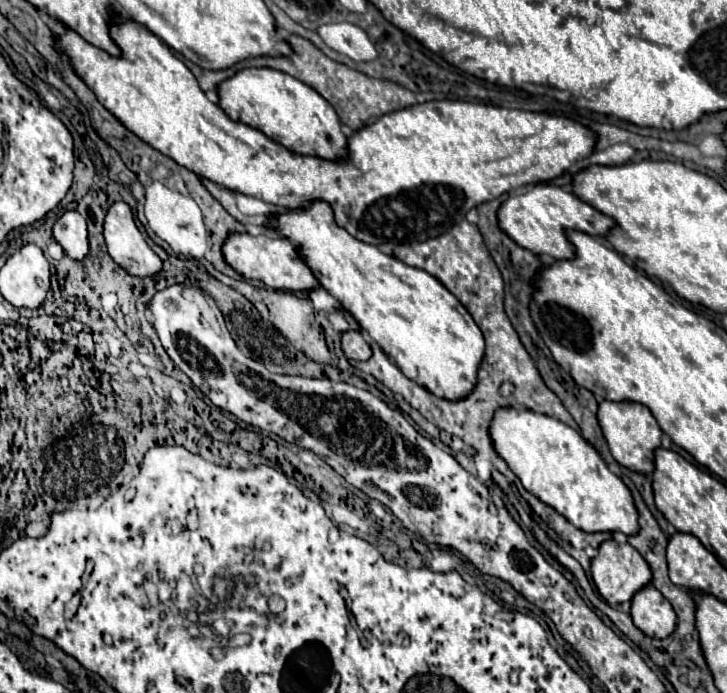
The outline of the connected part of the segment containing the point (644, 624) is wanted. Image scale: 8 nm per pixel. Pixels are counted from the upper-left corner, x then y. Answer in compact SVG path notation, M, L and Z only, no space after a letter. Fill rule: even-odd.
M648 585L634 595L630 615L642 633L656 639L664 639L676 629L676 615L670 601L654 585Z

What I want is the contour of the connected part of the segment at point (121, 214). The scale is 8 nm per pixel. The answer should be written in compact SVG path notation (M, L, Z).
M116 201L104 219L104 239L110 257L130 275L146 277L162 269L160 257L148 247L134 223L132 209L124 201Z

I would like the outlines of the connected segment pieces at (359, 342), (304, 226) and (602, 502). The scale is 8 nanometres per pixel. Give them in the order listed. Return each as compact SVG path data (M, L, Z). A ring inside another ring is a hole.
M346 331L342 333L342 349L348 359L354 361L366 361L372 357L370 343L362 335L362 331Z
M316 201L308 209L276 215L272 217L272 227L280 235L298 241L298 249L302 255L306 255L306 259L310 259L310 269L314 275L318 275L322 287L344 305L344 309L360 323L360 327L368 331L370 339L380 345L380 349L402 369L408 379L448 401L466 399L474 391L486 351L484 337L466 307L446 287L442 287L438 279L422 269L410 267L400 259L382 253L374 245L352 237L334 221L334 213L324 201Z
M508 407L494 415L490 435L494 435L498 455L506 459L524 489L554 507L574 527L588 533L620 531L628 537L638 535L638 509L630 489L608 469L602 455L578 431L554 417Z

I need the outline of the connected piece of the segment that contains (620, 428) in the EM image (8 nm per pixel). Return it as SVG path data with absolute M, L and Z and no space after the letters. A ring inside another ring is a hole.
M604 401L598 405L598 421L608 441L612 457L626 469L650 475L654 473L654 451L662 447L662 429L646 405Z

